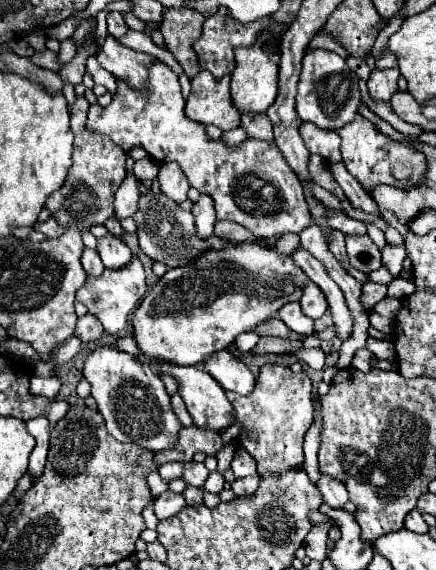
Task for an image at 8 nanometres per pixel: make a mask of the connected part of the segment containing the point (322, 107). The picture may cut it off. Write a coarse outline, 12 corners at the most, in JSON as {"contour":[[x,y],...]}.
{"contour":[[306,49],[296,111],[340,129],[360,103],[358,77],[326,49]]}

